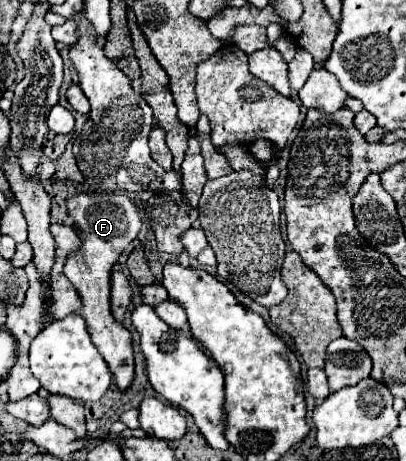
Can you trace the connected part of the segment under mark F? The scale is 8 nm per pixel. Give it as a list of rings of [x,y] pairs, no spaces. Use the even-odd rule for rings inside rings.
[[[94,192],[94,194],[78,194],[68,200],[68,212],[74,218],[76,228],[80,228],[82,248],[74,252],[66,266],[64,274],[74,284],[82,298],[82,318],[88,324],[90,336],[98,352],[110,366],[114,380],[120,390],[126,390],[134,378],[134,352],[130,344],[130,332],[112,320],[110,312],[110,270],[124,248],[136,238],[140,230],[140,216],[134,202],[124,194],[108,194],[108,192]]]

